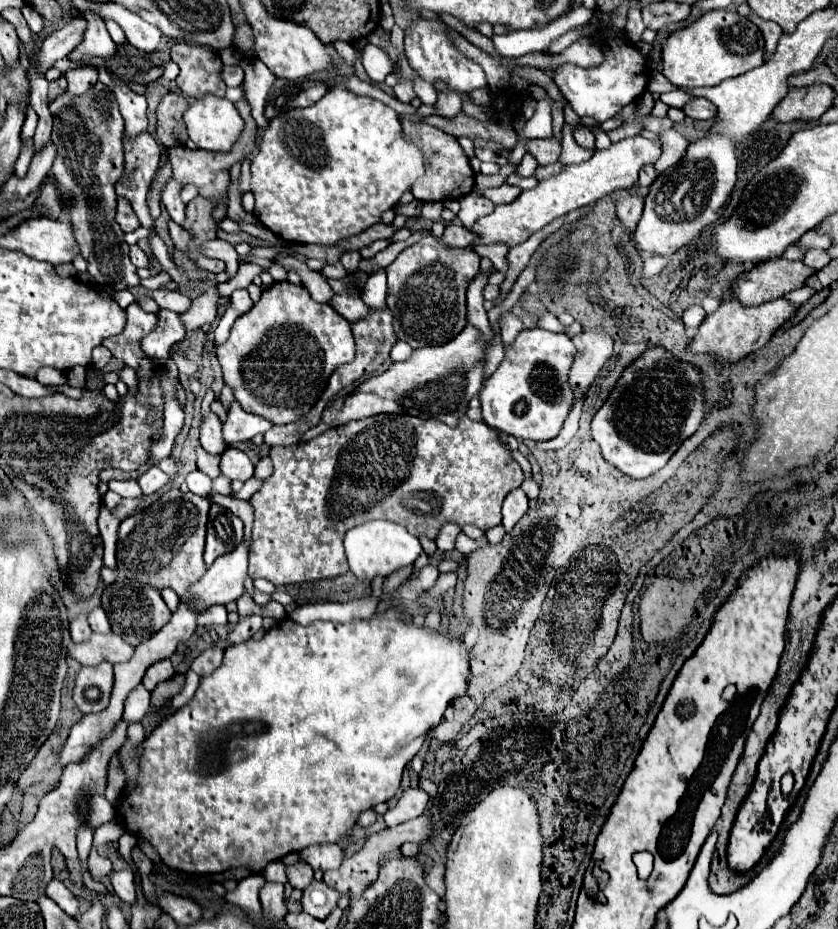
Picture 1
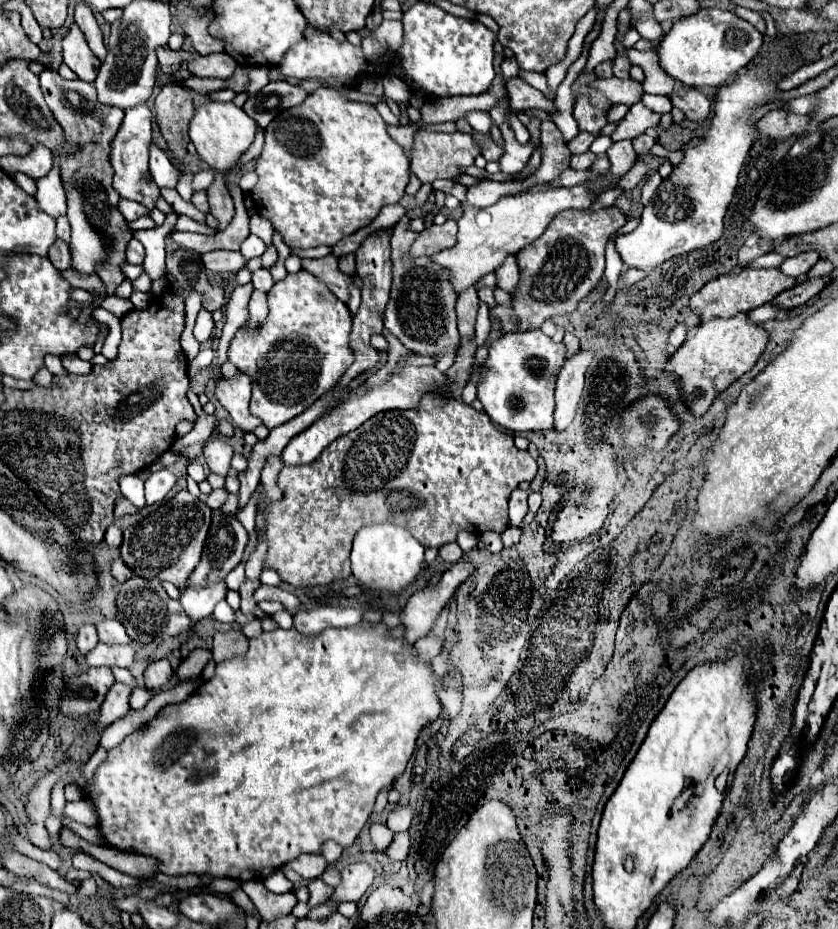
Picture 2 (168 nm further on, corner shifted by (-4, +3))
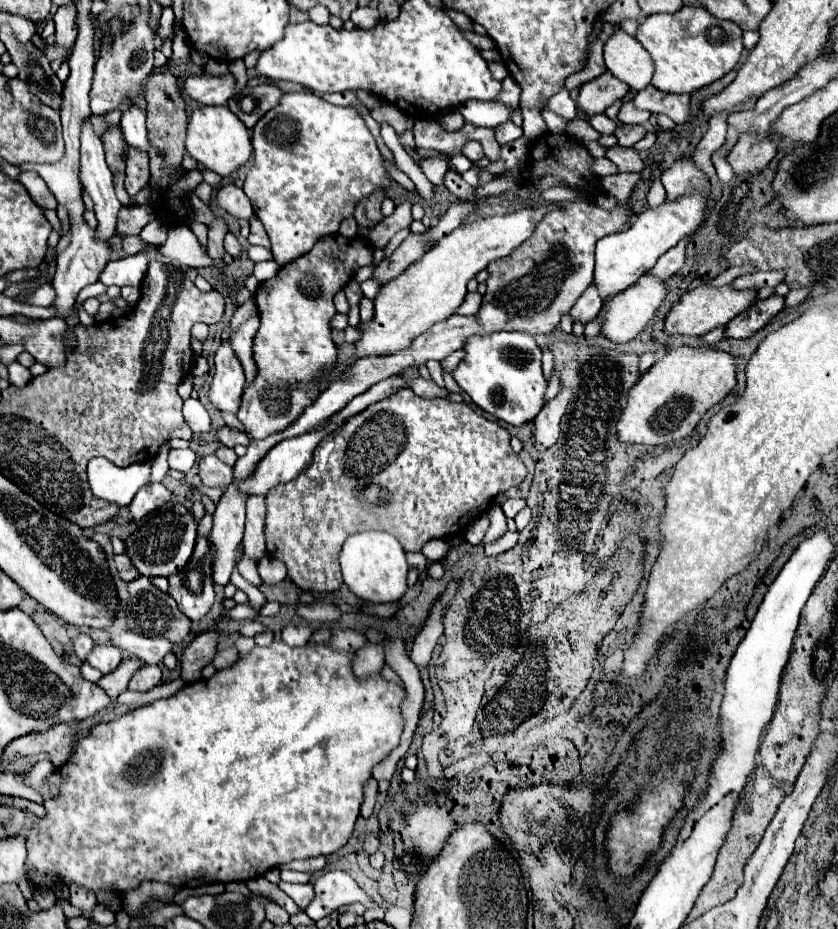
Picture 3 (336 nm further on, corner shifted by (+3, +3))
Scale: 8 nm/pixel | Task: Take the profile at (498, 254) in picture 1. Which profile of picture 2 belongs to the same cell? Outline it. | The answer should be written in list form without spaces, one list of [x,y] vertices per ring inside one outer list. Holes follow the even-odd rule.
[[[509,255],[503,261],[503,267],[499,267],[499,271],[495,271],[495,275],[497,275],[497,287],[501,287],[503,291],[513,295],[519,287],[519,277],[521,277],[515,255]]]

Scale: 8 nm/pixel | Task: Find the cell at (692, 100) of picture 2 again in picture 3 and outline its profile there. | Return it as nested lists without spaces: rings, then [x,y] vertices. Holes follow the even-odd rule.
[[[652,85],[638,91],[632,103],[638,109],[646,109],[650,113],[664,113],[674,123],[684,123],[688,119],[688,107],[690,107],[690,95],[674,95],[664,93]]]

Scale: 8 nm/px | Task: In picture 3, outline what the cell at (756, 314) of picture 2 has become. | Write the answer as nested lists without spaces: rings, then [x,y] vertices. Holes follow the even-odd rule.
[[[725,326],[716,328],[709,333],[705,334],[703,337],[700,337],[700,345],[704,346],[713,346],[721,339],[724,338]]]

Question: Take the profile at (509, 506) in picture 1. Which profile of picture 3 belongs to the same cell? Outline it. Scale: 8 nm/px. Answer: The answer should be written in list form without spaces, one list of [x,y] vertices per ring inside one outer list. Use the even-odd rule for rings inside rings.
[[[506,499],[506,501],[502,501],[502,509],[504,509],[506,517],[516,517],[516,513],[524,507],[526,507],[524,499]]]

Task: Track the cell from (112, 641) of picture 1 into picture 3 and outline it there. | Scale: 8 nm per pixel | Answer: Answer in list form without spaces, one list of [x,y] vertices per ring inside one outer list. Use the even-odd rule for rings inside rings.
[[[94,645],[94,649],[90,651],[88,659],[86,659],[92,667],[96,667],[102,675],[114,671],[120,661],[122,661],[122,651],[114,645]]]

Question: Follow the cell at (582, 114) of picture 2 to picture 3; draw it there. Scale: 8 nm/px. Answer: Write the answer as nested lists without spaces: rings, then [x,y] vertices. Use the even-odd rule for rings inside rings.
[[[610,71],[602,73],[600,77],[584,83],[578,95],[578,107],[588,113],[588,117],[596,113],[604,113],[616,99],[622,99],[629,91],[629,86],[616,79]]]

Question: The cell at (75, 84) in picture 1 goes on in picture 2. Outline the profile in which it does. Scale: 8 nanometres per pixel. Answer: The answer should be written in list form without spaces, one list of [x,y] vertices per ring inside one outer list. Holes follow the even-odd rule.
[[[75,23],[71,25],[71,31],[63,41],[63,61],[73,73],[77,73],[81,81],[87,83],[95,81],[101,67],[101,61],[91,53],[83,33]]]

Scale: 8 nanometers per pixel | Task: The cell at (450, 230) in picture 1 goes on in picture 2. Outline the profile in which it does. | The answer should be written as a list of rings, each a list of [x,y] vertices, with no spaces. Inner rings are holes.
[[[447,219],[443,225],[431,225],[425,231],[421,231],[411,247],[411,255],[431,257],[443,249],[453,247],[455,243],[457,243],[457,223],[453,219]]]

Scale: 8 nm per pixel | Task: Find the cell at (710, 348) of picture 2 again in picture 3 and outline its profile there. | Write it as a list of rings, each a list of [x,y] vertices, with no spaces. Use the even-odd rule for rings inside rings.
[[[676,347],[666,351],[630,389],[628,403],[616,423],[616,437],[624,445],[662,445],[688,437],[708,409],[718,405],[736,385],[734,357],[712,347]]]

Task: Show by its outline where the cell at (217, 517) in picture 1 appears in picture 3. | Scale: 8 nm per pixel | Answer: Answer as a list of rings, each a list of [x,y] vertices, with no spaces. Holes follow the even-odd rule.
[[[206,537],[196,541],[190,563],[176,575],[168,577],[168,593],[176,599],[178,609],[192,621],[200,621],[214,603],[212,583],[212,547]]]

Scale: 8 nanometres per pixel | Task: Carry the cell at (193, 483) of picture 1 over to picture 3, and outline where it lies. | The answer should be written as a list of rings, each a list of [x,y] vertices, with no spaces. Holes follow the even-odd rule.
[[[172,449],[168,455],[168,463],[172,469],[180,473],[188,473],[196,461],[196,453],[192,449]]]

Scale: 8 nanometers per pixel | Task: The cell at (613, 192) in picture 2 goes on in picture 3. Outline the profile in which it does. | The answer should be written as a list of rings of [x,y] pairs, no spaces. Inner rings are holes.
[[[618,173],[614,177],[604,177],[601,185],[608,195],[614,195],[616,199],[628,199],[628,195],[630,195],[632,187],[638,183],[638,179],[640,179],[640,175],[632,175],[632,173],[620,175]]]

